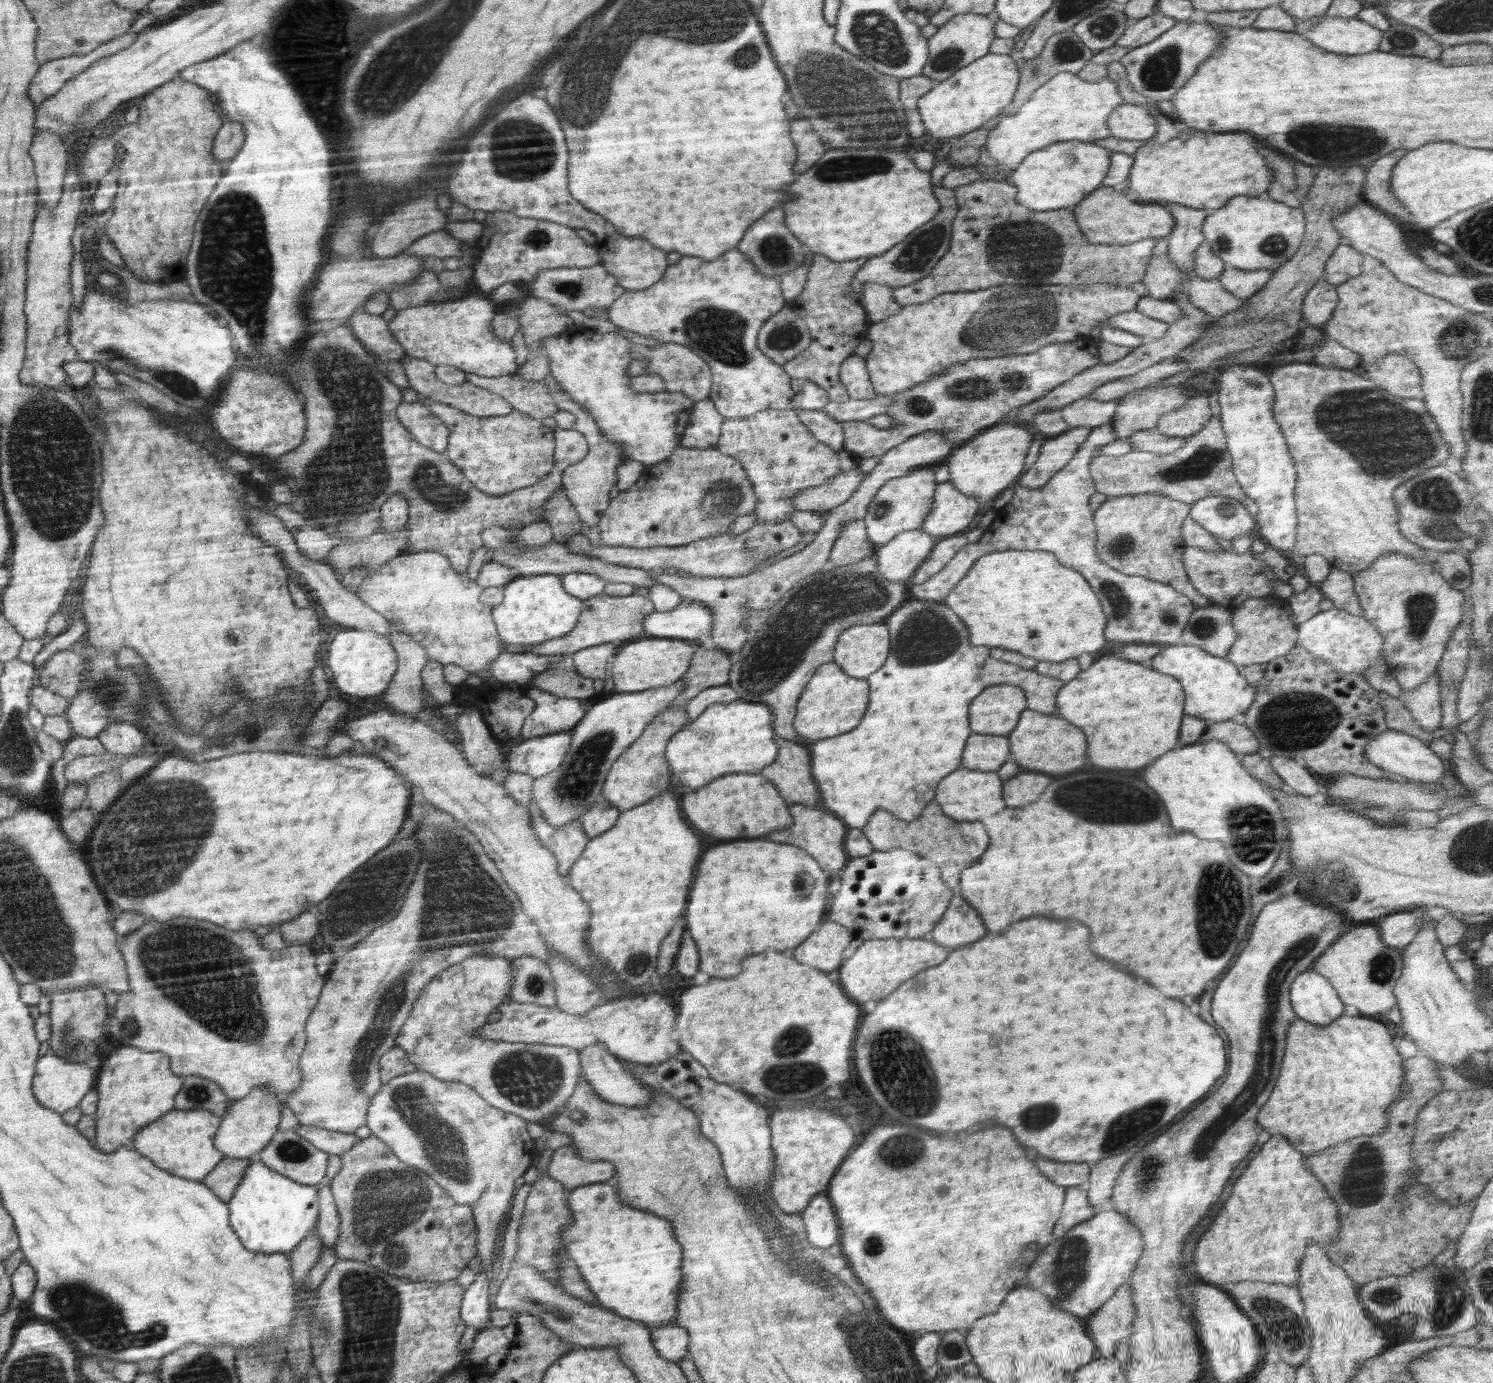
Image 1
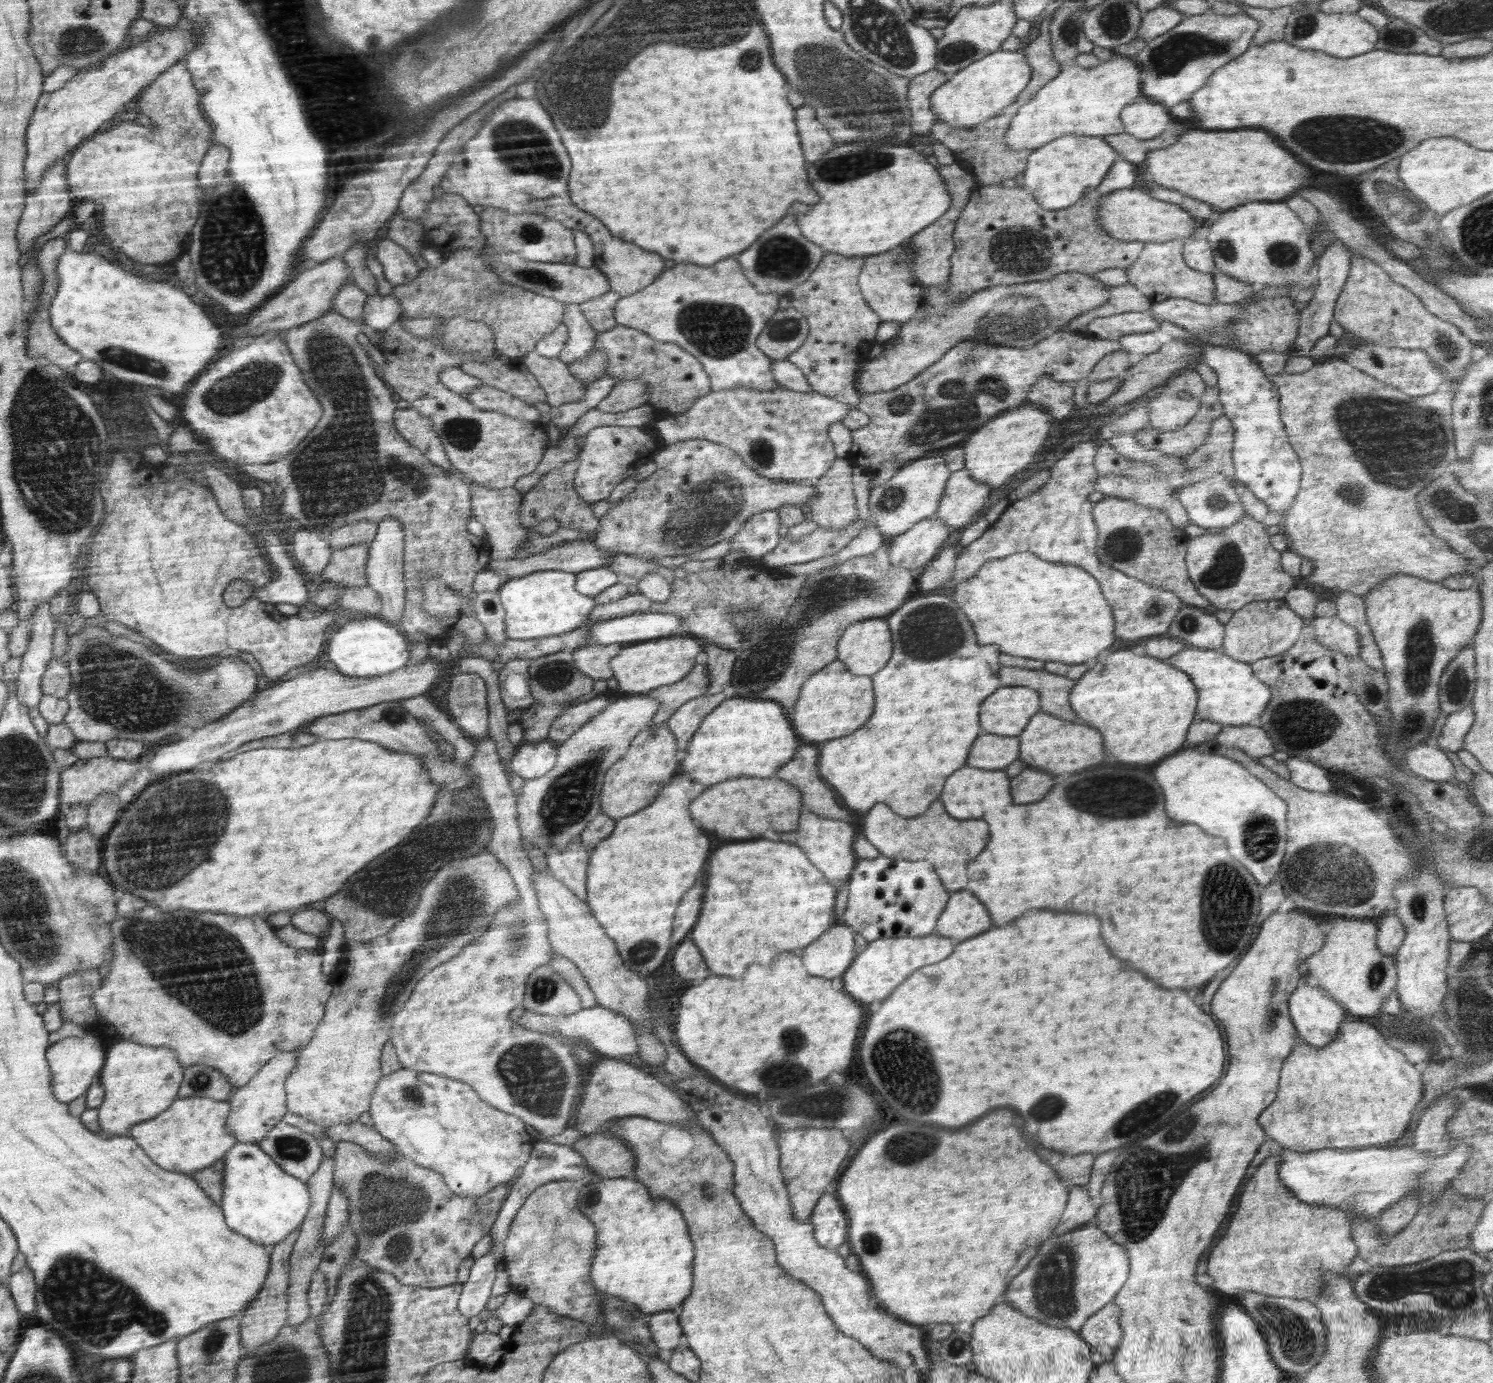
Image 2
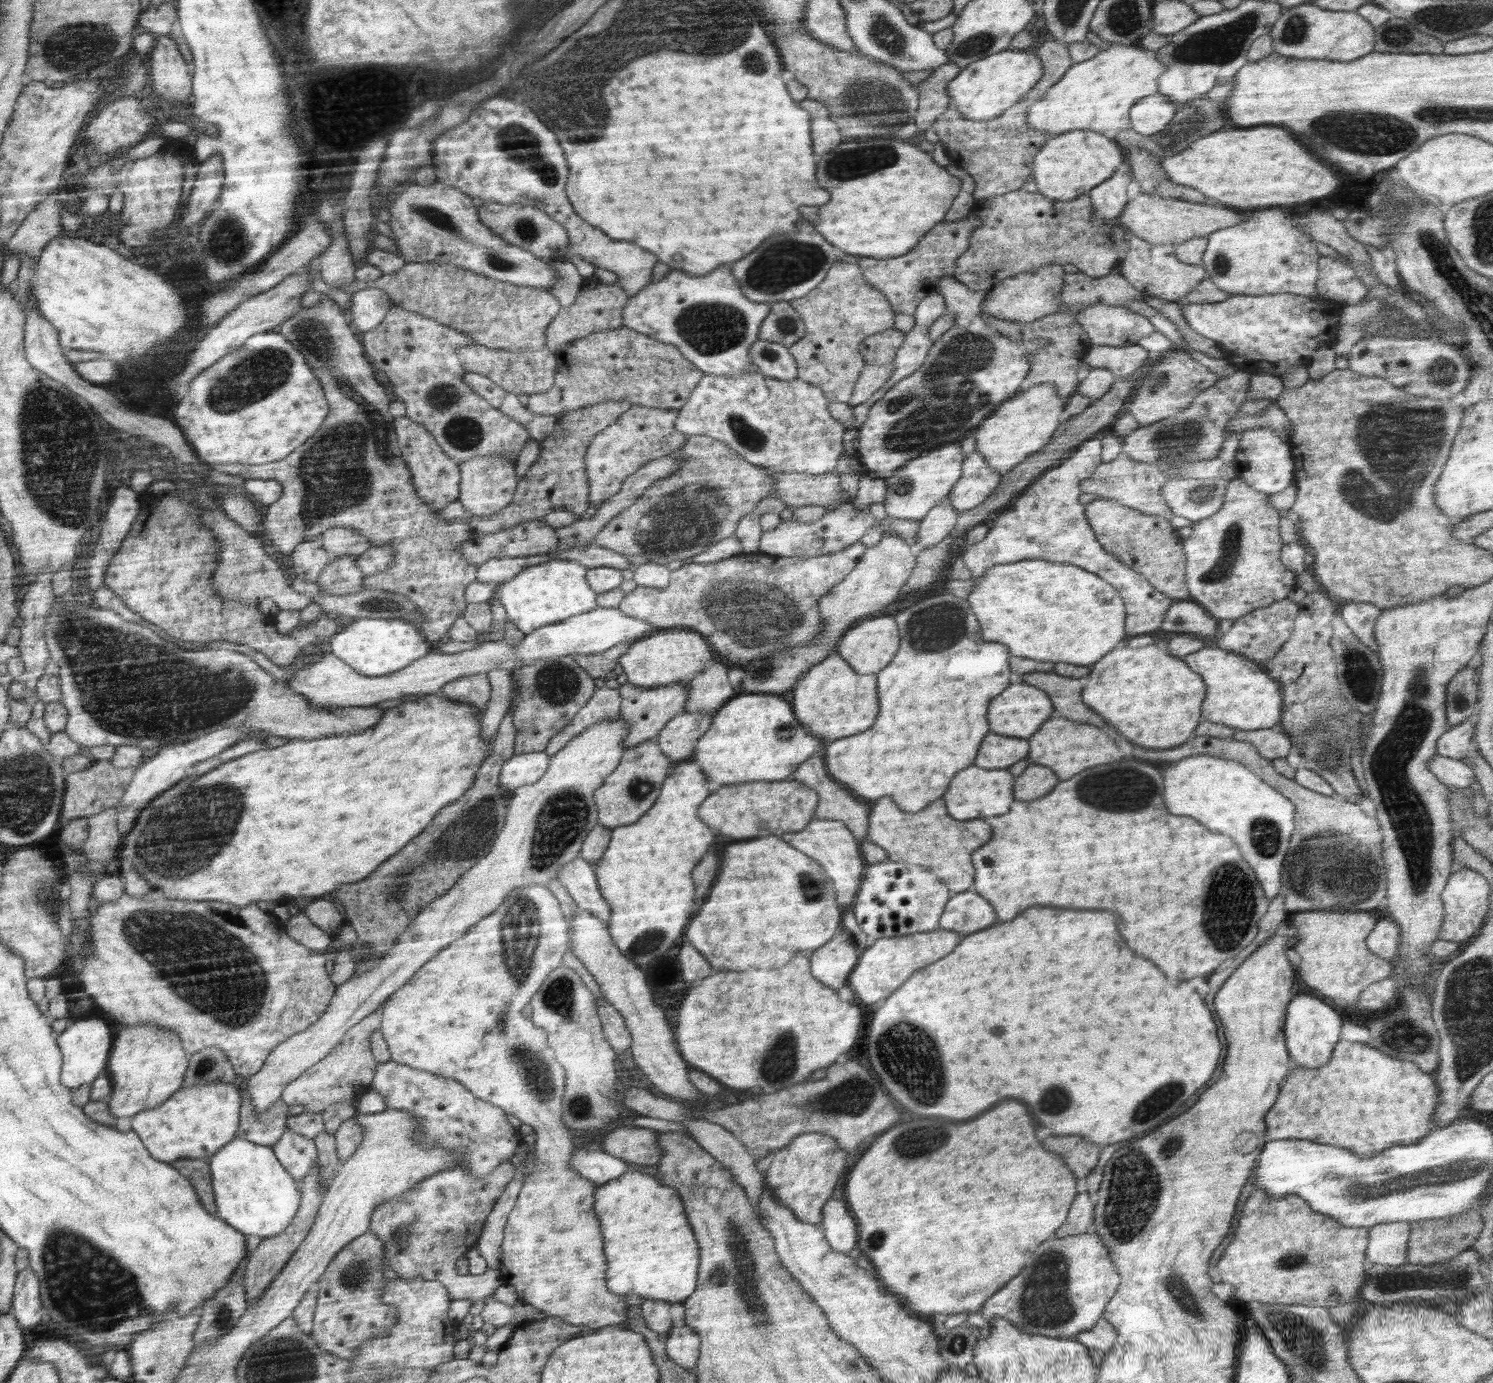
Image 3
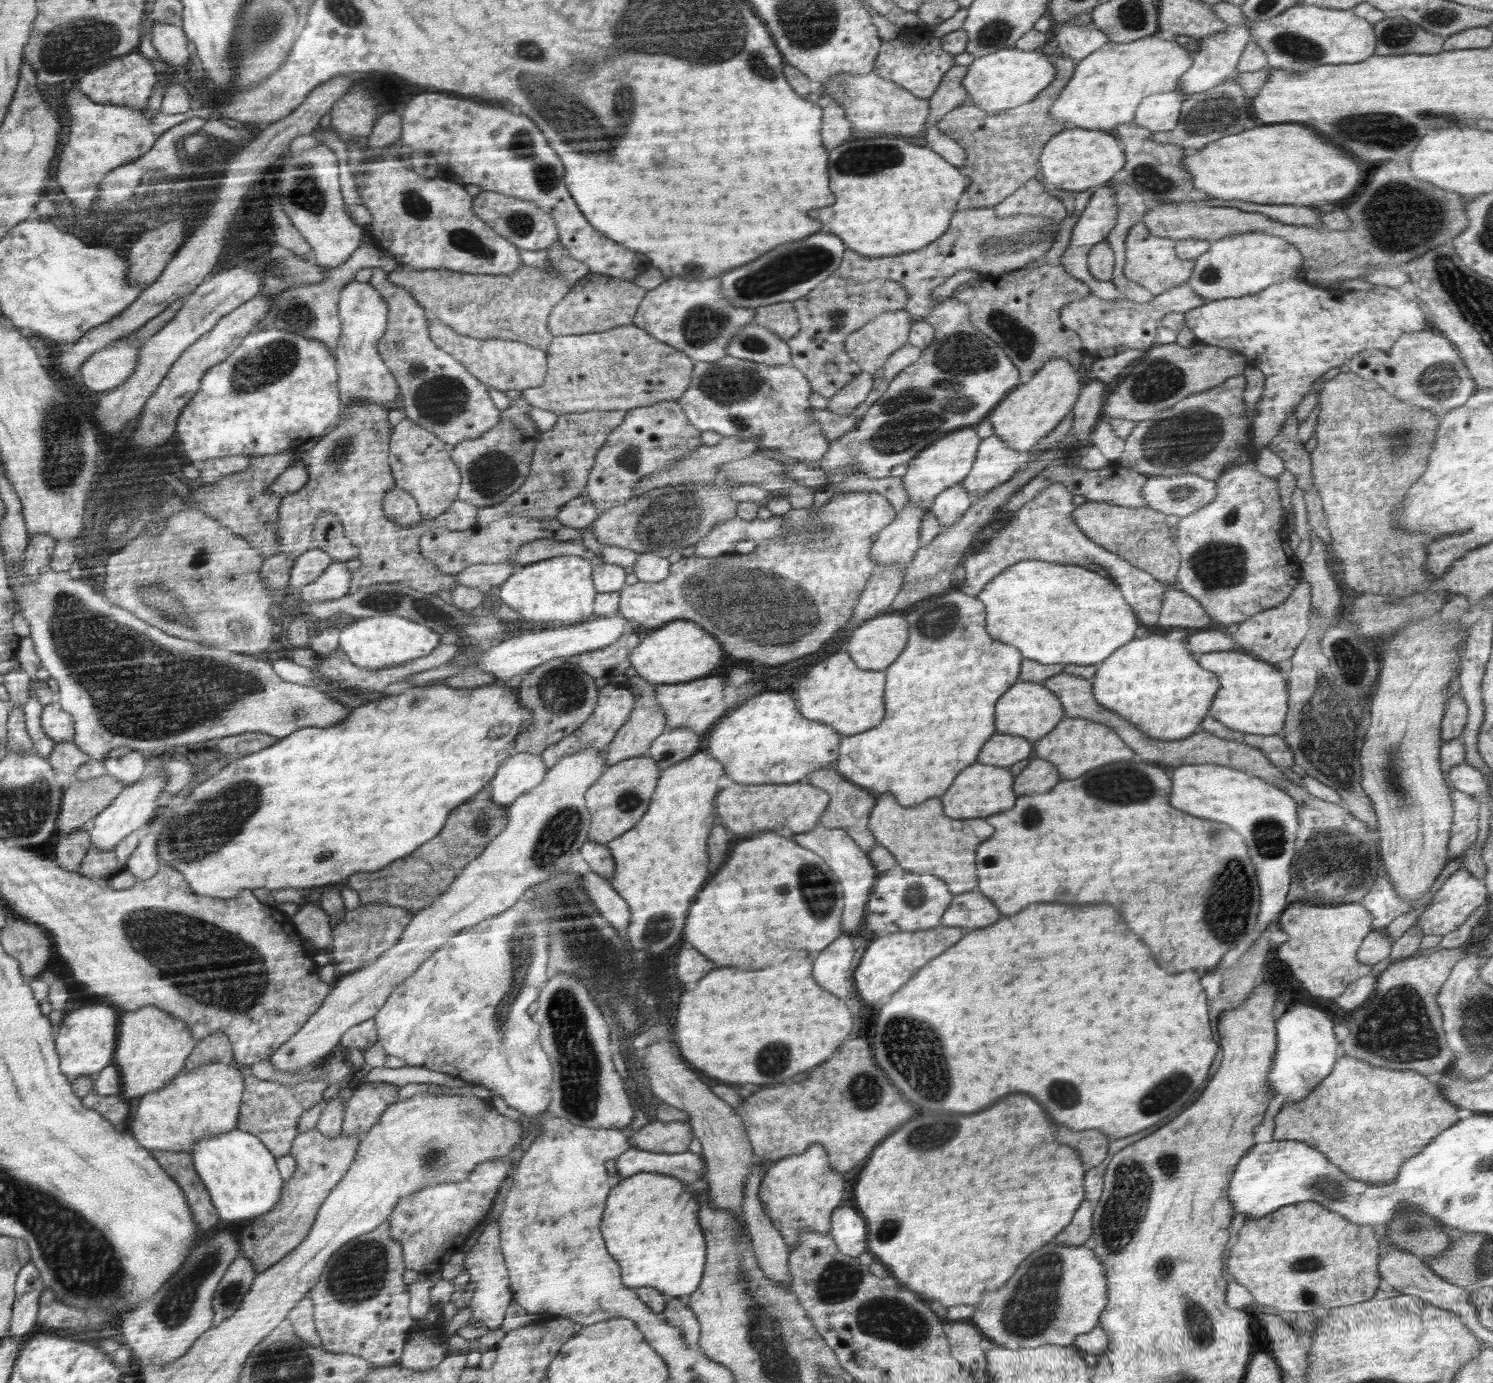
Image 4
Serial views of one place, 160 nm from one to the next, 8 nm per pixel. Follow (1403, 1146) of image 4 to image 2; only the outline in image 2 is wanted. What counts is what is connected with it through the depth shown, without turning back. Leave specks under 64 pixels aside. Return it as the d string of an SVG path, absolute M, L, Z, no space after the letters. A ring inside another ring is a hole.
M1342 1022L1336 1036L1326 1046L1317 1049L1298 1041L1282 1065L1275 1100L1257 1121L1267 1137L1276 1140L1282 1150L1306 1153L1334 1148L1385 1146L1404 1136L1422 1096L1424 1080L1419 1066L1409 1062L1400 1050L1390 1048L1380 1030L1374 1026L1364 1022Z

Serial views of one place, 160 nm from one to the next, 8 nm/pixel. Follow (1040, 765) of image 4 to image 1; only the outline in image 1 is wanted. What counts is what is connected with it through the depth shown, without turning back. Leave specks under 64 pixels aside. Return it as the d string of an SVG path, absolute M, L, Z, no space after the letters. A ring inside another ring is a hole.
M1023 771L1024 774L1011 778L1004 783L1004 804L1008 808L1024 806L1030 802L1036 802L1036 798L1044 792L1044 788L1052 782L1052 778L1046 774L1032 774L1032 772Z

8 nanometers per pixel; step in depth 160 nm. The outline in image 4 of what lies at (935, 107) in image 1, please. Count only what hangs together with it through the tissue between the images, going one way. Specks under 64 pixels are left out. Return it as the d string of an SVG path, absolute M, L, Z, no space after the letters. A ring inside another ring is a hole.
M1014 47L977 58L967 66L961 85L966 89L969 103L977 105L988 115L996 115L1030 102L1052 82L1055 74L1056 69L1049 56L1040 49L1025 51Z

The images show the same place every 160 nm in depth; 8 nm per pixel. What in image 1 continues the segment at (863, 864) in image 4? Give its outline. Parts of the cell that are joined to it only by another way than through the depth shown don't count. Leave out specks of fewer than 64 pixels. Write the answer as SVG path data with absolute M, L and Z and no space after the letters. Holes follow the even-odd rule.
M788 805L793 818L796 822L784 832L776 832L776 834L768 834L770 840L774 842L786 842L786 844L794 844L802 850L811 854L818 862L823 870L828 870L828 873L839 875L842 873L846 863L850 860L850 856L845 853L843 842L845 841L846 833L849 828L843 821L828 812L827 810L817 809L816 807L809 807L806 805Z

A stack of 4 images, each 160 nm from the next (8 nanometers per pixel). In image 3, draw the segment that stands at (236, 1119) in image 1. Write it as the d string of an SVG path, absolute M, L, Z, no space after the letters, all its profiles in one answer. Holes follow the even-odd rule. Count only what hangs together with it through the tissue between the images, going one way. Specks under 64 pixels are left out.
M622 717L596 723L591 729L568 741L558 754L550 756L550 768L538 781L514 790L506 804L506 824L490 853L472 866L460 878L460 882L456 882L443 896L420 912L393 946L380 955L381 960L375 966L362 974L352 975L340 985L335 990L327 1012L315 1024L276 1046L259 1073L246 1079L244 1086L248 1088L252 1107L258 1115L262 1115L281 1098L292 1080L322 1061L351 1026L374 1013L392 993L406 985L432 956L436 956L446 944L462 937L475 922L494 912L496 906L503 904L504 897L512 889L548 885L558 878L564 865L579 856L583 842L599 822L595 790L603 785L604 779L622 758L624 740L629 736L628 726L624 725Z

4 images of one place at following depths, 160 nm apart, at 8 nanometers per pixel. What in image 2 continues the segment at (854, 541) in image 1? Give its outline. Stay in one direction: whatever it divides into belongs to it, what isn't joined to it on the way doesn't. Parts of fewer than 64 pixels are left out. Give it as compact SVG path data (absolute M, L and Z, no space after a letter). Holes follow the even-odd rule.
M837 458L831 470L813 485L817 494L807 502L805 509L818 526L840 530L859 516L852 490L853 467L847 458Z

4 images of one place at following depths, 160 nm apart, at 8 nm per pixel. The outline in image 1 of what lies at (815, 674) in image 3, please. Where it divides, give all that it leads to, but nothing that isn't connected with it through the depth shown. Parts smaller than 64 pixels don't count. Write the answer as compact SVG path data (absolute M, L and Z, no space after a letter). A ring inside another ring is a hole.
M836 662L820 666L820 674L808 682L808 690L800 699L800 714L796 713L796 733L808 743L832 738L855 730L869 703L870 687L867 679L848 676Z

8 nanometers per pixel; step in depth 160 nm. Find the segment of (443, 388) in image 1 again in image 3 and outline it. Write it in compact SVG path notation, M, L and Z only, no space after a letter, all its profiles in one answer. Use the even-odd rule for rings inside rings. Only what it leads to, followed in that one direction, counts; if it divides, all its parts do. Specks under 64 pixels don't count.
M624 326L576 338L555 354L559 363L555 382L546 392L529 396L526 407L530 412L557 415L564 410L575 411L588 405L619 400L629 400L631 404L650 408L679 410L689 400L691 391L696 390L704 373L673 344L660 342L651 335Z

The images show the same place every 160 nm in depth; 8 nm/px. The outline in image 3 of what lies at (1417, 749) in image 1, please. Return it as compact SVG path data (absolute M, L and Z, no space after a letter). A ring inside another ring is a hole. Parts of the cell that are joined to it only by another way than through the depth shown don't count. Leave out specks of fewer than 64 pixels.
M1438 754L1427 762L1427 769L1442 784L1449 785L1454 790L1469 787L1475 779L1472 767L1460 759L1443 757Z

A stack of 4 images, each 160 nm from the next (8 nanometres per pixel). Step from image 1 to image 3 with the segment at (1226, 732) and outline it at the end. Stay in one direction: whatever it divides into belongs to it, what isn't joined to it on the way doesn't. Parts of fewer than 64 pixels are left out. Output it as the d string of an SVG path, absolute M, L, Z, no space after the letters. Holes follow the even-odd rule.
M1275 728L1262 730L1238 730L1231 736L1234 740L1253 744L1262 758L1285 759L1292 748L1290 737Z

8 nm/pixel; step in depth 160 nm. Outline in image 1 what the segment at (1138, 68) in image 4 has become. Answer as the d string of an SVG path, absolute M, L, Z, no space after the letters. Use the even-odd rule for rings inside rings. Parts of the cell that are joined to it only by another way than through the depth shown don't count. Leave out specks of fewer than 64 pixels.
M1070 72L1056 74L1040 88L1037 88L1028 102L1025 102L1015 114L1001 117L993 123L995 128L990 130L985 144L988 157L999 162L1001 170L1014 170L1023 161L1023 158L1028 157L1028 154L1044 149L1056 142L1074 140L1093 143L1108 138L1111 135L1106 122L1112 111L1122 104L1124 104L1124 99L1120 97L1116 83L1107 76L1098 82L1086 82L1077 74Z

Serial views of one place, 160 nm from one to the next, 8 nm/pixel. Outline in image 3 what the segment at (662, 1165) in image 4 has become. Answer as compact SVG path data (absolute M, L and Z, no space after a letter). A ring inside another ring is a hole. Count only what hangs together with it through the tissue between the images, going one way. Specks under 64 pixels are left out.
M581 1145L580 1148L573 1150L569 1166L582 1178L593 1180L601 1185L613 1178L622 1176L626 1171L638 1170L646 1174L654 1175L655 1166L633 1166L623 1160L608 1154L607 1152L590 1150L590 1148Z

